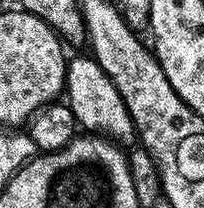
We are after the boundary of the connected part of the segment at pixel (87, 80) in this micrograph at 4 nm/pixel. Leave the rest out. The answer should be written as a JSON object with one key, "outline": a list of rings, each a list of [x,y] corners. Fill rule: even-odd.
{"outline":[[[84,55],[72,58],[67,65],[65,102],[70,107],[76,124],[84,132],[102,135],[120,145],[134,144],[137,139],[135,122],[131,119],[121,93],[117,93],[117,85],[113,85],[109,73],[101,69],[97,60]]]}

